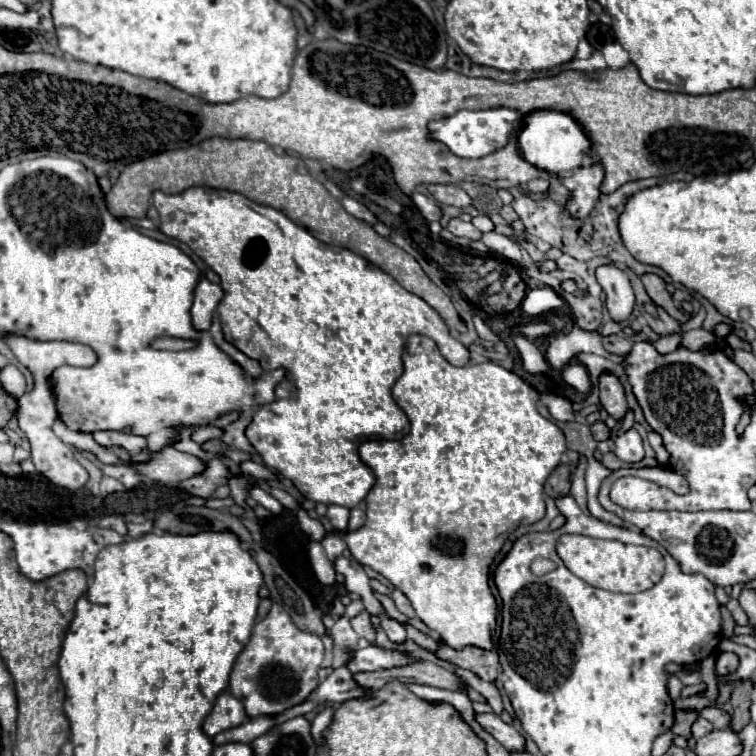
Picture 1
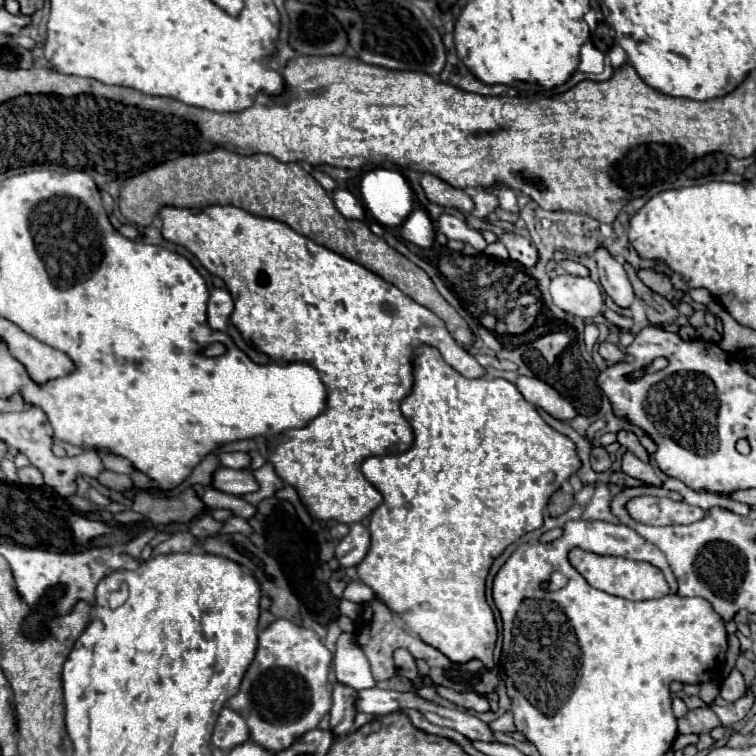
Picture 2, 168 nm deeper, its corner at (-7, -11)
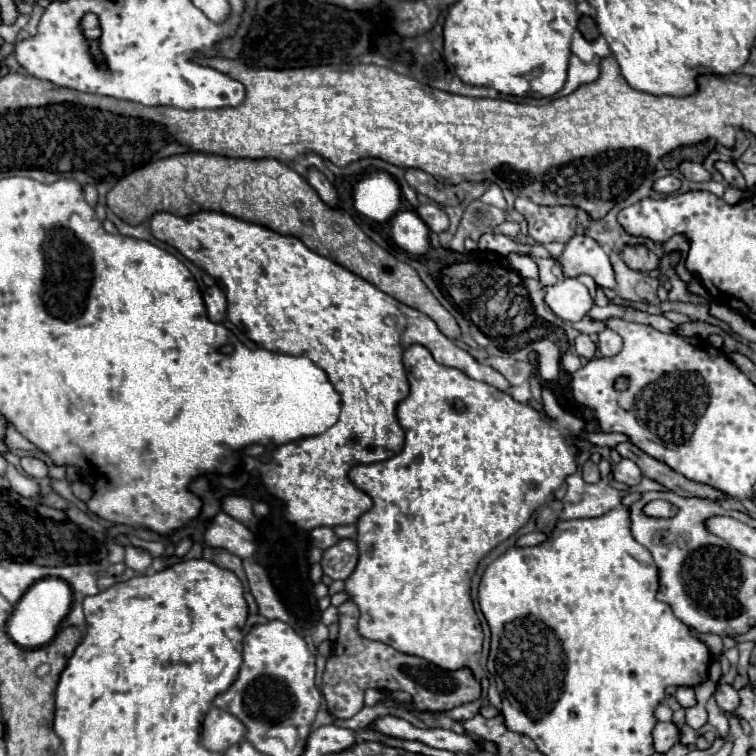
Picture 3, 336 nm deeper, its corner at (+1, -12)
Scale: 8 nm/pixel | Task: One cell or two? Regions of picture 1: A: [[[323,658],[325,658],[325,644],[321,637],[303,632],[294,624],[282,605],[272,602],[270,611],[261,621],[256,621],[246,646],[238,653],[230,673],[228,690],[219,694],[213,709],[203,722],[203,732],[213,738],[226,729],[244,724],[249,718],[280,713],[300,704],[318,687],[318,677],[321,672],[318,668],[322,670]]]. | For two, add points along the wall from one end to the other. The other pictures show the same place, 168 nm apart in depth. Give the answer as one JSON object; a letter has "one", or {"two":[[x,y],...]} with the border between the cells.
{"A":{"two":[[228,689],[241,702],[245,713],[249,717]]}}

